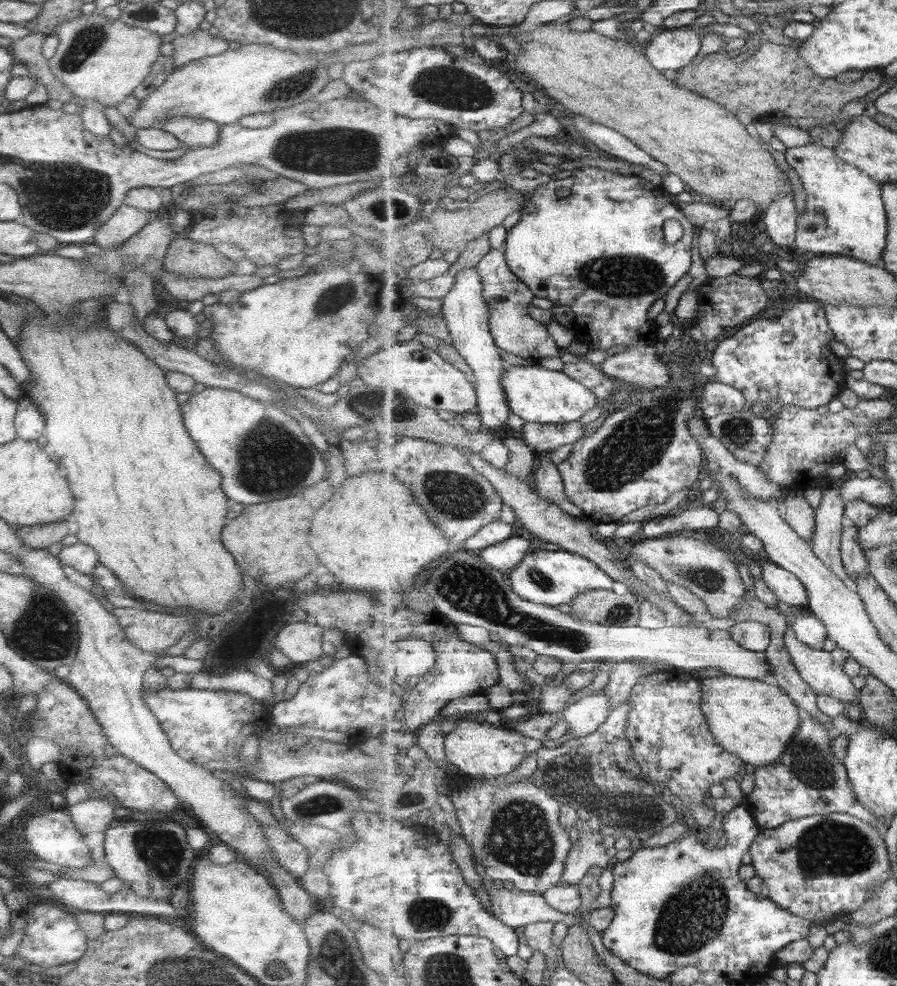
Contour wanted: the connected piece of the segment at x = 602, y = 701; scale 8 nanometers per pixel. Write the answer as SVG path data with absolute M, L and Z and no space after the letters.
M606 688L591 696L580 698L564 709L564 720L568 723L568 732L574 739L594 734L610 715L610 702Z

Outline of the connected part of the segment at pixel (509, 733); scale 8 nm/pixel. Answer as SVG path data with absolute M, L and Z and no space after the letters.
M455 718L456 728L445 736L447 761L455 765L463 774L471 777L494 779L503 774L511 774L523 764L527 756L535 756L543 748L542 738L528 738L511 728L492 723L469 721Z

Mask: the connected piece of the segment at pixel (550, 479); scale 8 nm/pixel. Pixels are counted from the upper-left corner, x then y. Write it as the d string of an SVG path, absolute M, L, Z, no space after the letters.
M545 452L543 454L543 457L540 459L541 464L532 477L532 482L537 488L537 493L543 499L557 504L561 508L561 511L579 518L585 517L583 510L573 504L567 497L562 475L559 471L559 464L553 464L551 460L548 460L549 453L553 452Z

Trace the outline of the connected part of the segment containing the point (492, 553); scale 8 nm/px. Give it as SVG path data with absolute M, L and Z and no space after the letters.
M517 535L503 544L483 550L479 555L480 559L491 568L495 567L499 571L509 573L533 550L533 544L529 540Z

